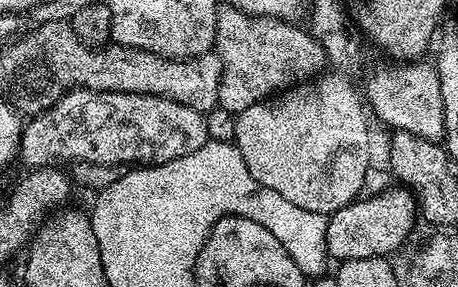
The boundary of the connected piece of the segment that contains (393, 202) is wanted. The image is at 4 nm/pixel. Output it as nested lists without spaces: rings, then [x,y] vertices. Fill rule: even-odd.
[[[390,186],[377,195],[358,198],[328,217],[327,250],[337,262],[376,256],[389,258],[412,234],[413,223],[418,220],[419,209],[412,191],[405,186]]]

